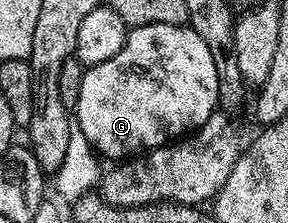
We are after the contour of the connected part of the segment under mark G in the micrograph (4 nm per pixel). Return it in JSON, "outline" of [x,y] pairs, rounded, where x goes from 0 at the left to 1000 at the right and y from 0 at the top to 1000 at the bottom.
{"outline":[[[510,108],[448,139],[441,188],[424,206],[424,224],[410,224],[410,242],[396,242],[396,260],[382,260],[351,287],[323,287],[295,318],[285,350],[285,422],[271,422],[271,457],[257,489],[257,556],[260,570],[285,583],[285,601],[299,601],[299,619],[351,704],[378,700],[378,722],[417,726],[462,691],[556,664],[563,650],[608,632],[642,601],[677,592],[684,574],[701,570],[736,525],[740,502],[753,498],[760,457],[757,314],[743,314],[743,260],[729,260],[729,224],[715,206],[715,188],[701,188],[701,170],[688,170],[688,152],[660,117],[632,108]]]}

